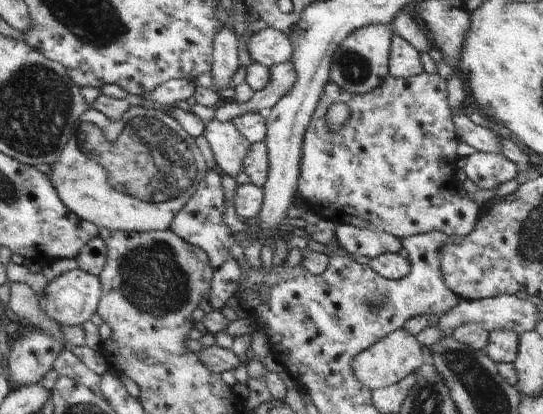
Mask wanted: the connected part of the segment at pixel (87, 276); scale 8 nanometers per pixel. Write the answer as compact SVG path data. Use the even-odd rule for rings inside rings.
M76 268L56 278L40 302L60 326L84 326L98 312L102 296L102 278Z

